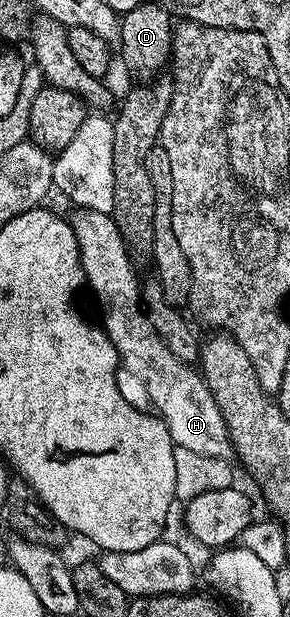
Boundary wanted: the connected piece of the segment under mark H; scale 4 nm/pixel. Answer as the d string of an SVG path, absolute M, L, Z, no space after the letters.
M79 210L76 215L70 223L79 245L83 277L86 285L91 285L103 309L101 325L113 348L117 348L122 369L127 369L147 389L155 405L154 413L167 425L169 436L176 446L201 452L201 456L230 459L233 447L227 436L221 408L217 408L217 400L202 373L194 365L177 360L177 356L169 352L169 344L157 336L157 328L153 328L141 301L141 278L135 275L136 263L127 250L114 217L92 210Z

